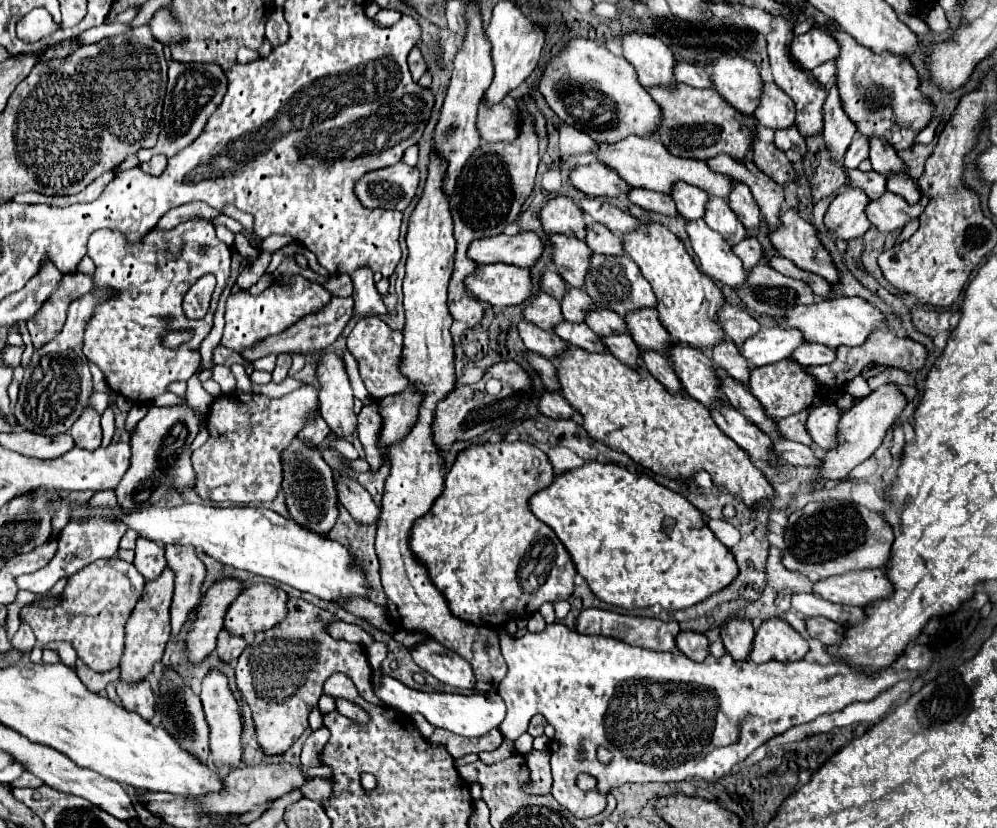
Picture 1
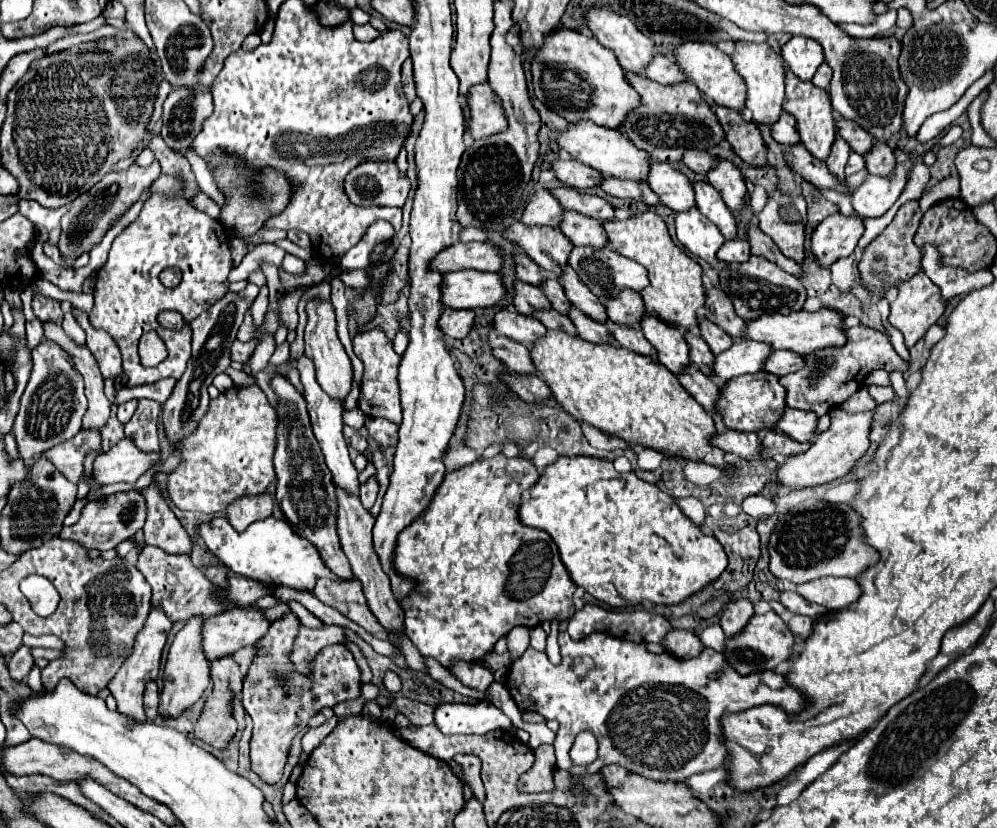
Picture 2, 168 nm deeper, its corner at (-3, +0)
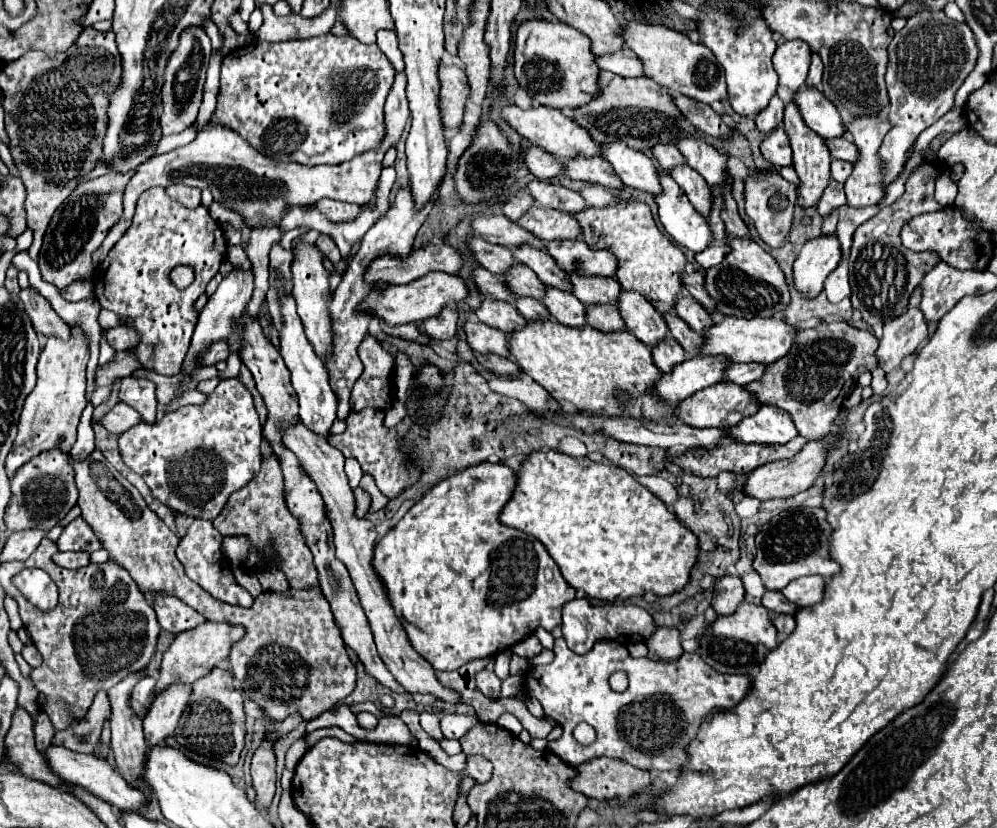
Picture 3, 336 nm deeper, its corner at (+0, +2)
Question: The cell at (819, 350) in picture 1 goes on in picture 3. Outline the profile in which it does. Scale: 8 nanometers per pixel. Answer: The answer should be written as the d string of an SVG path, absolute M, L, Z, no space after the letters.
M749 362L749 364L731 364L731 368L727 370L727 378L729 382L737 382L741 386L761 378L765 374L767 366L759 364L759 362Z

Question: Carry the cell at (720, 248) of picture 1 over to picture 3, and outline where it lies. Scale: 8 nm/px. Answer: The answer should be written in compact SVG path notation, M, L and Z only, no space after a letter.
M661 174L661 186L663 194L655 196L655 202L659 206L659 220L667 234L679 246L693 252L703 252L713 240L707 220L697 214L697 210L685 198L685 192L677 186L677 182L673 182L669 174Z

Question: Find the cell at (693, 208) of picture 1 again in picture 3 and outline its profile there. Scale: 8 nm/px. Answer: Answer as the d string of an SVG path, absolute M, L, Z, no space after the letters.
M613 142L603 144L603 156L615 168L625 186L649 192L653 196L663 192L659 182L659 170L653 158L649 158L647 154L633 150L623 142Z

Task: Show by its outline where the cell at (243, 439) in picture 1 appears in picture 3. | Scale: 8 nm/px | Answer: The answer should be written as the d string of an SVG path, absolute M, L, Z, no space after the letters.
M229 378L221 380L205 404L181 406L173 412L167 412L163 420L153 426L141 422L123 432L119 436L119 454L123 458L123 464L143 476L153 496L167 504L173 512L213 520L221 512L221 506L225 506L229 494L241 490L241 486L247 486L257 476L257 470L261 470L261 442L263 432L253 396L237 378Z

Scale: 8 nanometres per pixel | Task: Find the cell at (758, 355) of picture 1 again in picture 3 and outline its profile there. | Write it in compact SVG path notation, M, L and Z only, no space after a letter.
M723 356L689 358L689 360L681 362L679 366L675 366L671 374L663 374L663 378L655 384L653 394L665 398L671 404L681 402L681 400L689 398L691 394L721 382L725 378L729 366L731 366L731 360L723 358Z

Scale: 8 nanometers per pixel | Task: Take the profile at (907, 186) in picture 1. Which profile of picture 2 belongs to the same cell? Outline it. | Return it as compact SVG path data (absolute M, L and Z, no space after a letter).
M876 140L872 152L864 154L864 162L866 162L866 170L870 174L890 176L892 170L894 170L894 154L892 154L892 148L888 148L886 142Z

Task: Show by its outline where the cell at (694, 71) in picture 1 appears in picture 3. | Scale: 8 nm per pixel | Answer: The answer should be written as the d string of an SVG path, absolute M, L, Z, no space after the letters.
M623 48L617 54L599 56L597 64L601 66L601 70L609 70L609 72L615 72L615 74L627 76L627 78L645 76L643 74L643 62L641 62L641 58L637 58L637 54L633 54L631 48Z

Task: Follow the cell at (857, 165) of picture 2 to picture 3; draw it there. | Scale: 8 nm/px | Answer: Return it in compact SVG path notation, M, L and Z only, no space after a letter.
M833 160L831 162L831 178L837 182L845 182L847 176L851 174L851 170L853 170L853 164L849 164L845 160Z

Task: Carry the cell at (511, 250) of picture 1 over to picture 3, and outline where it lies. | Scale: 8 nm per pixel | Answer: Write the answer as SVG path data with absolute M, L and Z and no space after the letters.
M431 242L419 250L413 250L407 258L399 260L395 256L379 256L377 260L373 260L367 268L367 278L365 280L383 280L383 282L389 282L389 284L409 284L429 272L447 272L447 274L457 274L463 266L463 256L453 248L449 246L447 242Z

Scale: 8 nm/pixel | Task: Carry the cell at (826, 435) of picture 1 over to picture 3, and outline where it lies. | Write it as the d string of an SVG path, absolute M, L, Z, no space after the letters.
M761 406L753 418L743 418L739 426L729 428L735 442L745 444L787 444L797 436L797 428L789 412L777 406Z

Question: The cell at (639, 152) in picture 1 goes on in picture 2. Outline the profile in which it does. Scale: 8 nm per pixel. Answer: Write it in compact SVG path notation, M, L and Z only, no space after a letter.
M580 120L580 122L568 124L566 130L558 130L554 134L554 142L558 144L560 150L568 152L574 160L598 170L602 176L614 176L614 178L622 178L622 180L638 180L638 182L646 180L646 176L648 176L650 156L646 152L640 152L638 148L634 148L634 144L630 144L626 136L620 136L620 132L616 132L612 128L598 126L590 120Z

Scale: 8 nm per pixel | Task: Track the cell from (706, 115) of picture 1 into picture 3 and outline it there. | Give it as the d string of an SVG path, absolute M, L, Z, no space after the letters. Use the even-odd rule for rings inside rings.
M601 72L601 90L605 94L589 102L589 106L581 106L581 110L565 112L575 122L585 126L593 140L599 144L607 142L625 142L629 148L639 152L651 152L657 144L671 144L683 136L681 124L685 116L675 104L675 98L665 86L659 86L651 78L623 78L613 72ZM633 108L633 110L627 110Z

